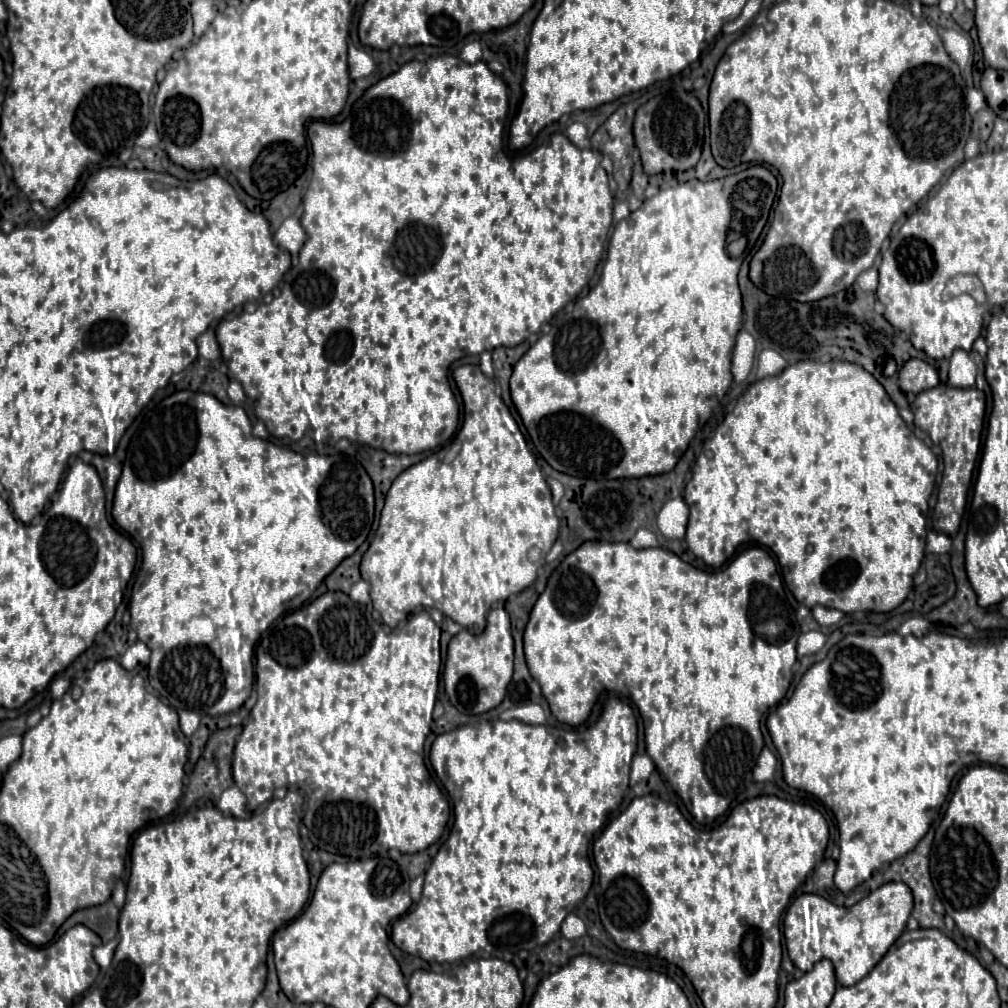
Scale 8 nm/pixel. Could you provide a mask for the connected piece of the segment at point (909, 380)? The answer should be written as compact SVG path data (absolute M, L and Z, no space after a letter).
M910 359L900 369L900 389L904 393L920 393L938 385L938 371L922 359Z

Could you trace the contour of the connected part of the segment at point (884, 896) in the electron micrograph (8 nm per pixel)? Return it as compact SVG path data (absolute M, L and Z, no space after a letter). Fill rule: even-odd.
M886 883L852 907L836 907L814 893L798 895L784 917L786 949L794 965L810 971L822 957L830 959L836 969L840 985L854 985L884 957L890 945L906 929L912 911L912 893L904 883Z

